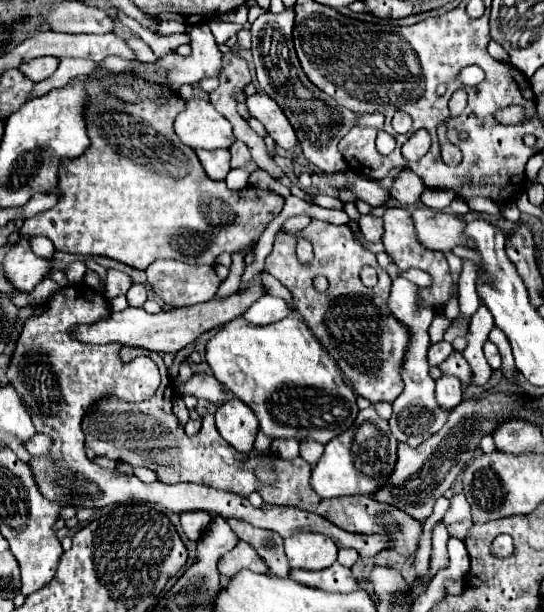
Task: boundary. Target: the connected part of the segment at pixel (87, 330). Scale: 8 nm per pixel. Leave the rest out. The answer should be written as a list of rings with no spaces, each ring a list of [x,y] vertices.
[[[250,284],[244,290],[238,290],[236,294],[228,296],[226,300],[210,300],[204,304],[196,304],[190,308],[174,308],[174,310],[162,310],[158,314],[148,314],[142,308],[126,308],[122,312],[112,312],[110,320],[102,320],[92,326],[80,326],[74,328],[74,336],[88,344],[108,344],[108,342],[122,342],[124,346],[132,348],[146,348],[154,352],[178,352],[186,344],[194,342],[202,332],[220,328],[246,312],[252,302],[256,302],[260,296],[266,294],[266,288],[262,284]]]

